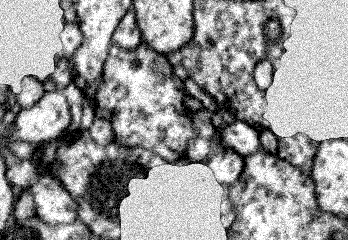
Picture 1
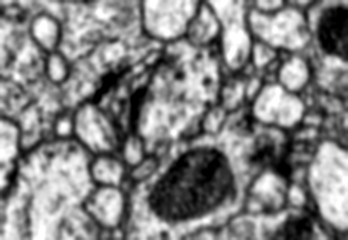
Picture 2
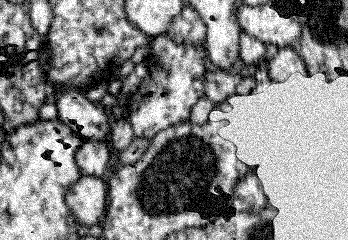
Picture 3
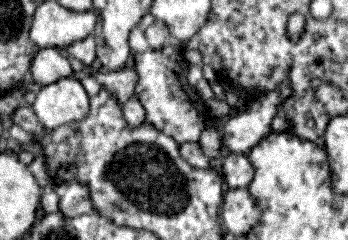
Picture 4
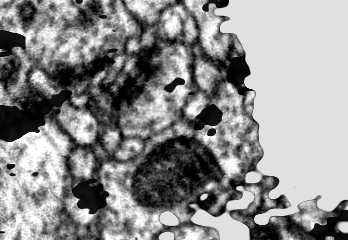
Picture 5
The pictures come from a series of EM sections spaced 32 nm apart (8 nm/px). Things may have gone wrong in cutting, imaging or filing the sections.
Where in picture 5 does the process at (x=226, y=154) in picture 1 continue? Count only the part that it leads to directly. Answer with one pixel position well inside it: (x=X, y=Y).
(x=82, y=164)

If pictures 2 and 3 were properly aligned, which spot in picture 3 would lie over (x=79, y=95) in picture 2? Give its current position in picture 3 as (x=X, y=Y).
(x=65, y=86)

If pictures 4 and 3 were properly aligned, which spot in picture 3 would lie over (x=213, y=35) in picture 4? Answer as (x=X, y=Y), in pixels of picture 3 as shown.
(x=123, y=29)

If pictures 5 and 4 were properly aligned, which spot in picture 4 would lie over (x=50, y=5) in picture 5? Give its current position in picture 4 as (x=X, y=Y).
(x=273, y=17)

